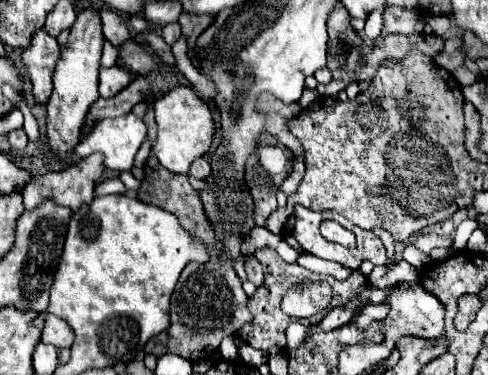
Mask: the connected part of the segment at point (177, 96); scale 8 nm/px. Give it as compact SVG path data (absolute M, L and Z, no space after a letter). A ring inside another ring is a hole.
M178 85L166 95L158 97L154 101L154 111L156 111L156 123L158 123L158 139L152 151L158 157L162 167L166 167L172 173L186 175L190 169L190 163L206 155L212 145L212 139L216 133L212 111L192 91L192 87L186 87L186 85Z

